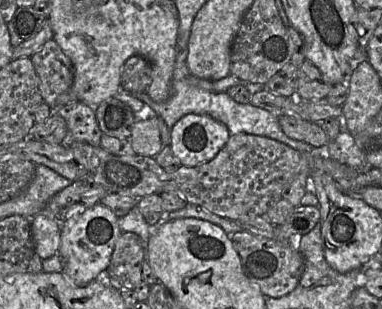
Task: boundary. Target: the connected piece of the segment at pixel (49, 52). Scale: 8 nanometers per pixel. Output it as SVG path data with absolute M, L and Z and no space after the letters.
M55 40L46 42L30 59L46 104L52 109L58 109L71 102L78 102L72 92L73 64Z

